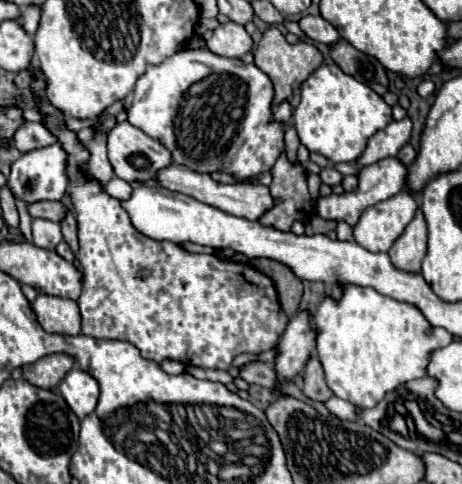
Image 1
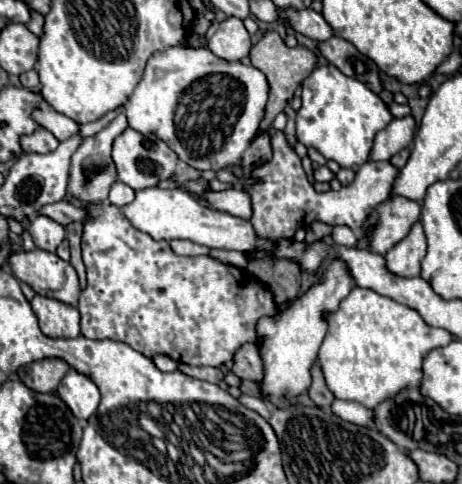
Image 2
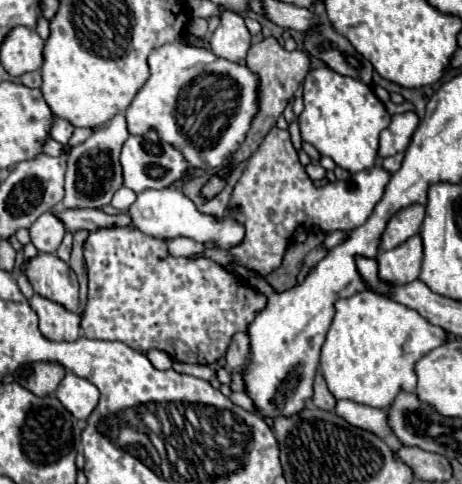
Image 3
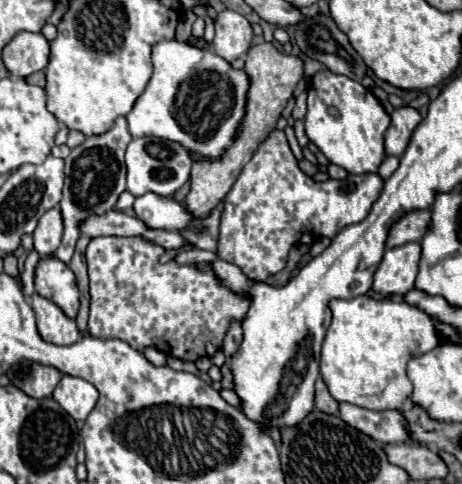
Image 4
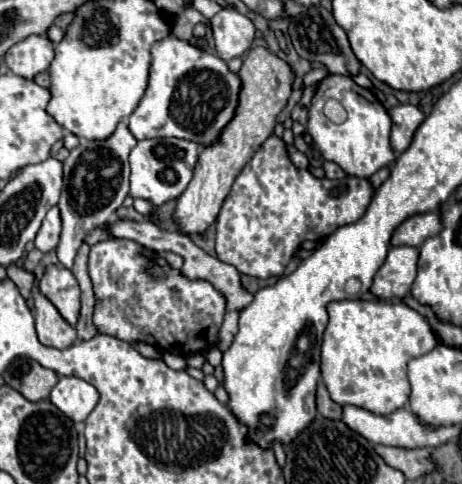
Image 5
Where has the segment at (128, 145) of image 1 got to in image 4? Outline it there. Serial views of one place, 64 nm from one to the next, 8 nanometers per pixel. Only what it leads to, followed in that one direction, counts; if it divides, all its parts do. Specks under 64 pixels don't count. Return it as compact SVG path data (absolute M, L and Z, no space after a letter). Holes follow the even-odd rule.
M136 138L126 150L128 166L128 192L132 196L144 196L144 192L156 192L156 196L174 196L188 178L192 168L192 154L178 142L160 138Z

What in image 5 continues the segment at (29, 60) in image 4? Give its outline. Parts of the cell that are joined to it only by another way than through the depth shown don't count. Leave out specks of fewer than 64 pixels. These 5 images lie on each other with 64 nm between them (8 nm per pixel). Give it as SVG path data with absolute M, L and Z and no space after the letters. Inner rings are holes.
M28 36L26 40L14 44L6 52L8 68L14 74L30 80L36 74L48 70L52 60L54 60L54 44L48 40L48 36Z

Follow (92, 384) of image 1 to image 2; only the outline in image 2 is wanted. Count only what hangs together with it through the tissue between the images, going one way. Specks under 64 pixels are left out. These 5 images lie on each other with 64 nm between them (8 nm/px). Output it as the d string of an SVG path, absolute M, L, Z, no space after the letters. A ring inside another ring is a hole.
M72 368L64 376L64 380L58 384L56 392L64 400L64 404L68 404L72 414L80 420L88 420L100 404L100 392L96 384L88 376L78 374Z

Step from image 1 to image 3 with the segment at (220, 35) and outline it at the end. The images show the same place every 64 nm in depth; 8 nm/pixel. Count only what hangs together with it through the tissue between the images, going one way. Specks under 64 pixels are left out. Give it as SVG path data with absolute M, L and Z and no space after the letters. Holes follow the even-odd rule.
M224 10L220 16L220 26L210 38L210 48L216 56L226 58L230 62L238 62L246 58L250 38L252 34L248 32L244 18L232 10Z

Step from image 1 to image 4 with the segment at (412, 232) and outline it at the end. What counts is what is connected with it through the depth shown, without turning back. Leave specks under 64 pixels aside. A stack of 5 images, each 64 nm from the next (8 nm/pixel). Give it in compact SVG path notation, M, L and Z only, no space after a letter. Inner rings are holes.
M418 242L388 248L374 274L372 290L378 294L384 294L384 296L408 294L412 290L416 274L418 274L418 260L420 260Z

